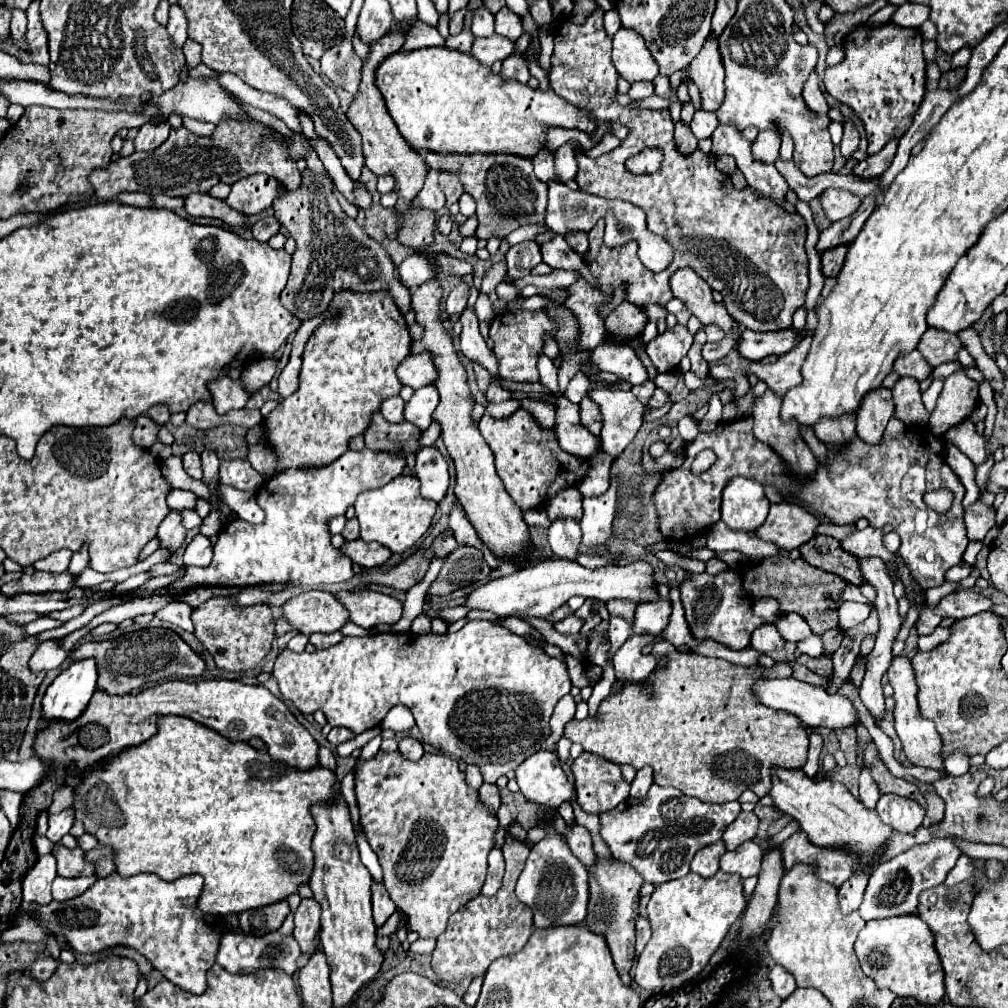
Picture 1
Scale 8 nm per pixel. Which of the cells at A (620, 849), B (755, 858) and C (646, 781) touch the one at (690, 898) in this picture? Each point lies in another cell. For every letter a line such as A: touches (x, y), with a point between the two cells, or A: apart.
A: touches (673, 879)
B: touches (731, 873)
C: apart

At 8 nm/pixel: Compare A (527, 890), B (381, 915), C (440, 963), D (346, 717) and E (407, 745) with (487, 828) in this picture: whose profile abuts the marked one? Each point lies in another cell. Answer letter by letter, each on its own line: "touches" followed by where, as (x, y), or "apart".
A: apart
B: touches (389, 896)
C: touches (455, 912)
D: touches (447, 754)
E: touches (408, 757)

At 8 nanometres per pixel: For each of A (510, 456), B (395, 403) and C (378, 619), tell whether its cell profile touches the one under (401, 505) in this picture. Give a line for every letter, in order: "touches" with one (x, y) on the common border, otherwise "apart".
A: apart
B: apart
C: apart

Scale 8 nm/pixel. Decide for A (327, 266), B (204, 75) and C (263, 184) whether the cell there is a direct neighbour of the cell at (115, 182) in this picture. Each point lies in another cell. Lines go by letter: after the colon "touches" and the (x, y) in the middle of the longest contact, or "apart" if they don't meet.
A: touches (298, 187)
B: touches (232, 119)
C: touches (258, 173)

